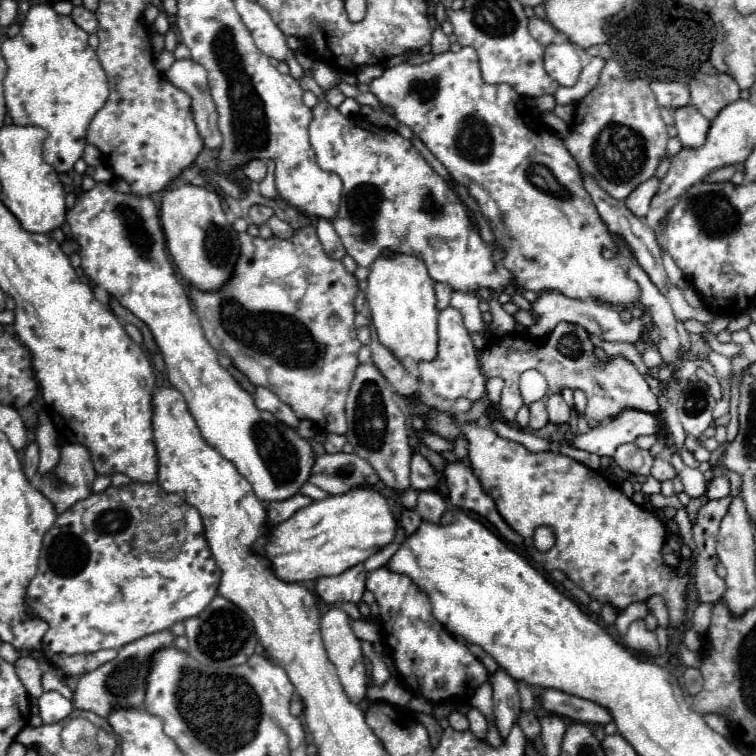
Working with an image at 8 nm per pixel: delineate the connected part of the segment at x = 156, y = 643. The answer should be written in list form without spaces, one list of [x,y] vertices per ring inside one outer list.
[[[170,631],[152,633],[148,637],[134,641],[134,643],[128,643],[126,647],[122,647],[118,651],[118,657],[114,661],[108,661],[108,663],[100,665],[96,671],[84,673],[80,677],[78,687],[72,695],[72,705],[82,711],[92,711],[100,717],[108,717],[112,707],[116,707],[116,705],[120,705],[120,707],[142,705],[144,693],[146,693],[146,675],[148,675],[150,657],[154,651],[158,651],[162,647],[170,647],[172,643],[174,643],[174,635]]]

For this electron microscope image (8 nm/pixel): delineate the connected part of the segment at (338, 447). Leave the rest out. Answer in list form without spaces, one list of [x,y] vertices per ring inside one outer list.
[[[330,433],[328,439],[326,439],[326,443],[324,443],[324,449],[326,449],[328,453],[338,453],[338,451],[342,451],[344,443],[346,443],[346,437],[344,437],[344,435]]]

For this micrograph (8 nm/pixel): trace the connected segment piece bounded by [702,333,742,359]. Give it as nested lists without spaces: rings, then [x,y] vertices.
[[[704,333],[702,335],[708,343],[710,343],[710,347],[712,347],[712,351],[718,351],[718,353],[722,353],[722,355],[726,355],[726,357],[738,357],[738,355],[742,355],[742,345],[736,345],[736,343],[720,343],[714,335],[710,335],[710,333]]]

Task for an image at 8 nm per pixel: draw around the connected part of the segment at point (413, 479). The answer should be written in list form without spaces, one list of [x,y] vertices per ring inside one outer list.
[[[414,453],[414,457],[412,457],[412,473],[410,473],[410,487],[416,489],[416,491],[424,491],[424,489],[436,487],[438,481],[440,479],[438,479],[436,471],[432,469],[432,465],[420,453]]]

